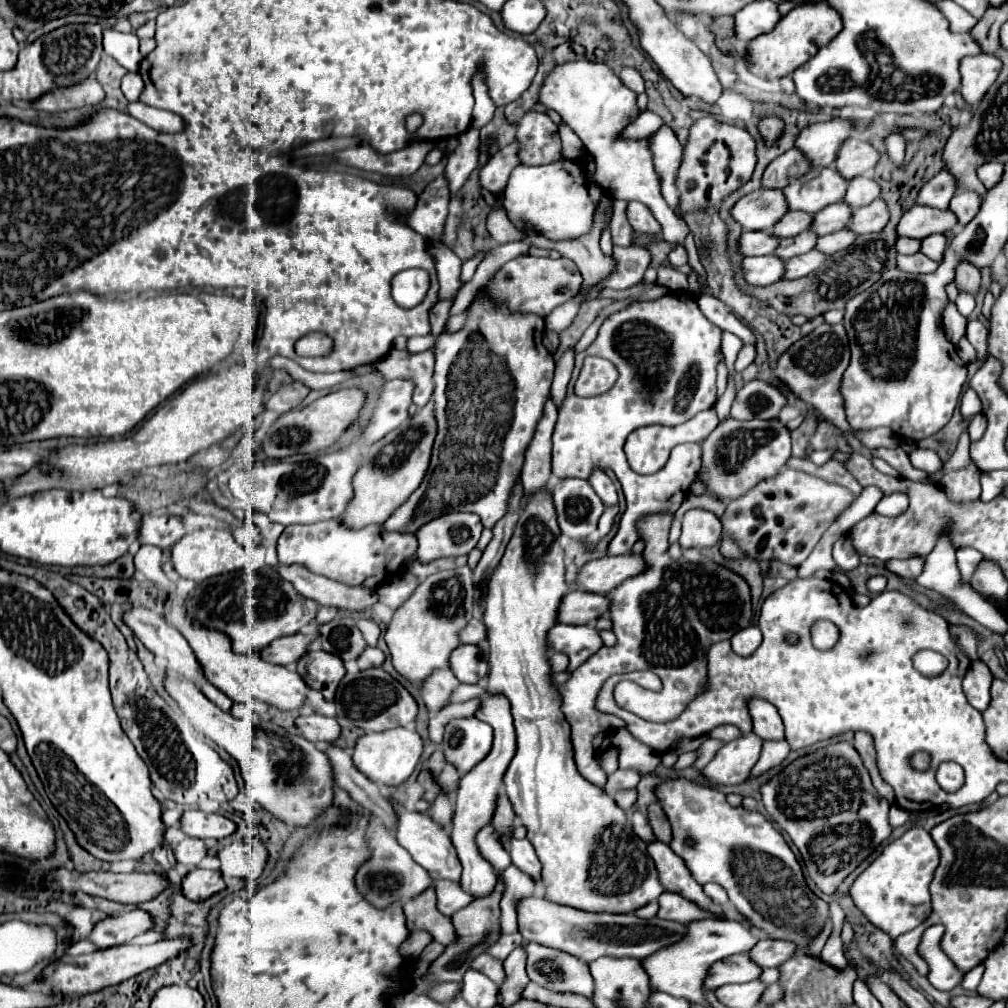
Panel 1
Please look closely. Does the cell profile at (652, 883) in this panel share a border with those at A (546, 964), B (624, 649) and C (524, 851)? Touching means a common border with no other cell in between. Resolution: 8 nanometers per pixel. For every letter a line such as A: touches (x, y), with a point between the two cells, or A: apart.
A: apart
B: touches (572, 743)
C: touches (537, 857)

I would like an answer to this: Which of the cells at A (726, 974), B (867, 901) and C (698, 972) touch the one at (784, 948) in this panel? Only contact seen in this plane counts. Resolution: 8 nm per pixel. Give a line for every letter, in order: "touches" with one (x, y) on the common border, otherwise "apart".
A: touches (756, 961)
B: apart
C: touches (754, 945)

